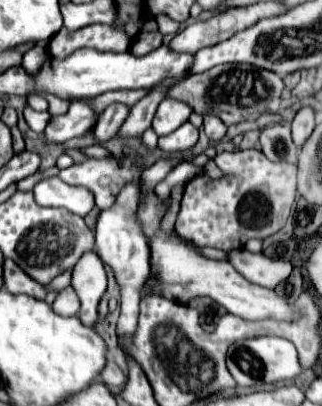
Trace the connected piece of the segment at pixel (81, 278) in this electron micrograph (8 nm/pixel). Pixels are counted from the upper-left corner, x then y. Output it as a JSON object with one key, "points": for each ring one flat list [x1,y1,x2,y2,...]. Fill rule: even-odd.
{"points":[[94,251,85,254,71,272,71,286,81,300,79,318,85,326,95,328,97,324,97,304,107,288,107,274]]}

